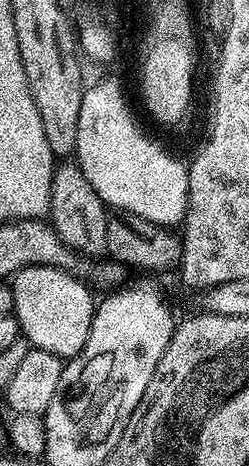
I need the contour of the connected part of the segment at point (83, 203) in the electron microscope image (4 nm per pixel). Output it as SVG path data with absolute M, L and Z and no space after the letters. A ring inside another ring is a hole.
M62 160L54 168L51 203L47 217L59 239L74 254L82 253L85 257L99 257L98 259L106 256L107 223L109 222L107 206L99 199L95 187L91 187L87 175L83 175L76 160Z

